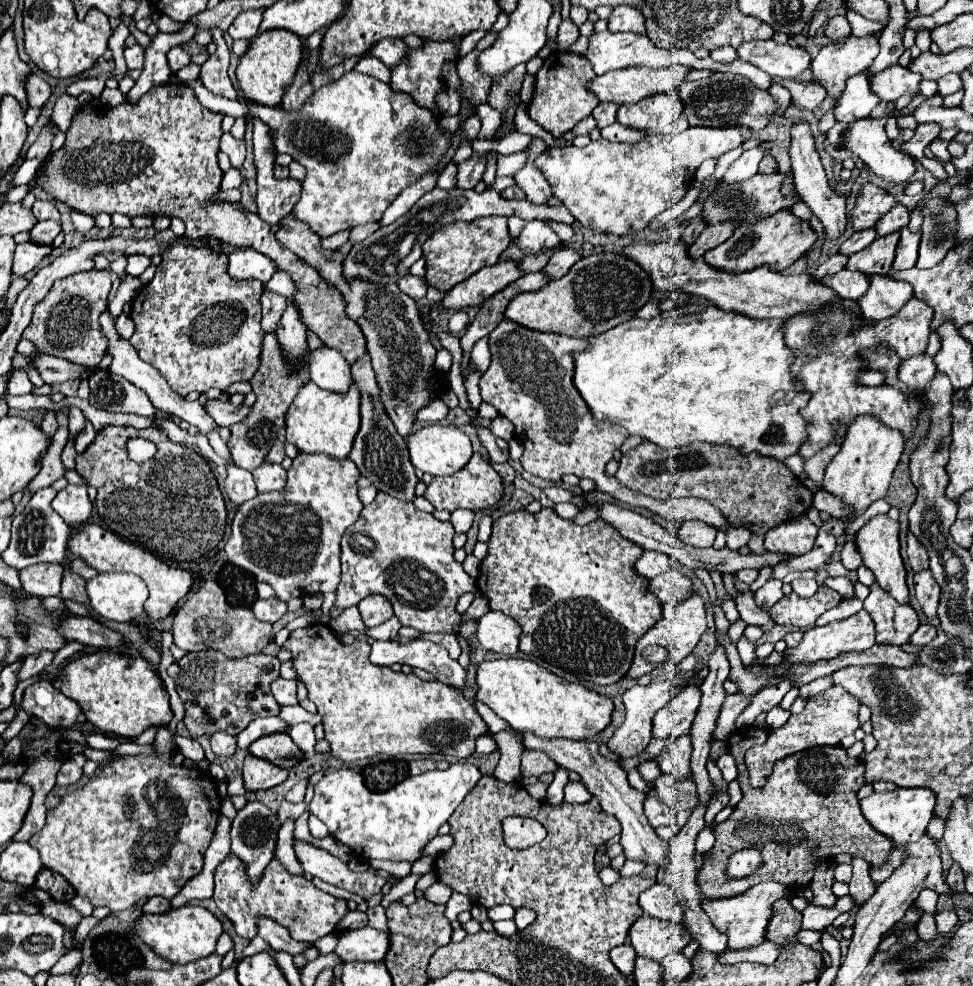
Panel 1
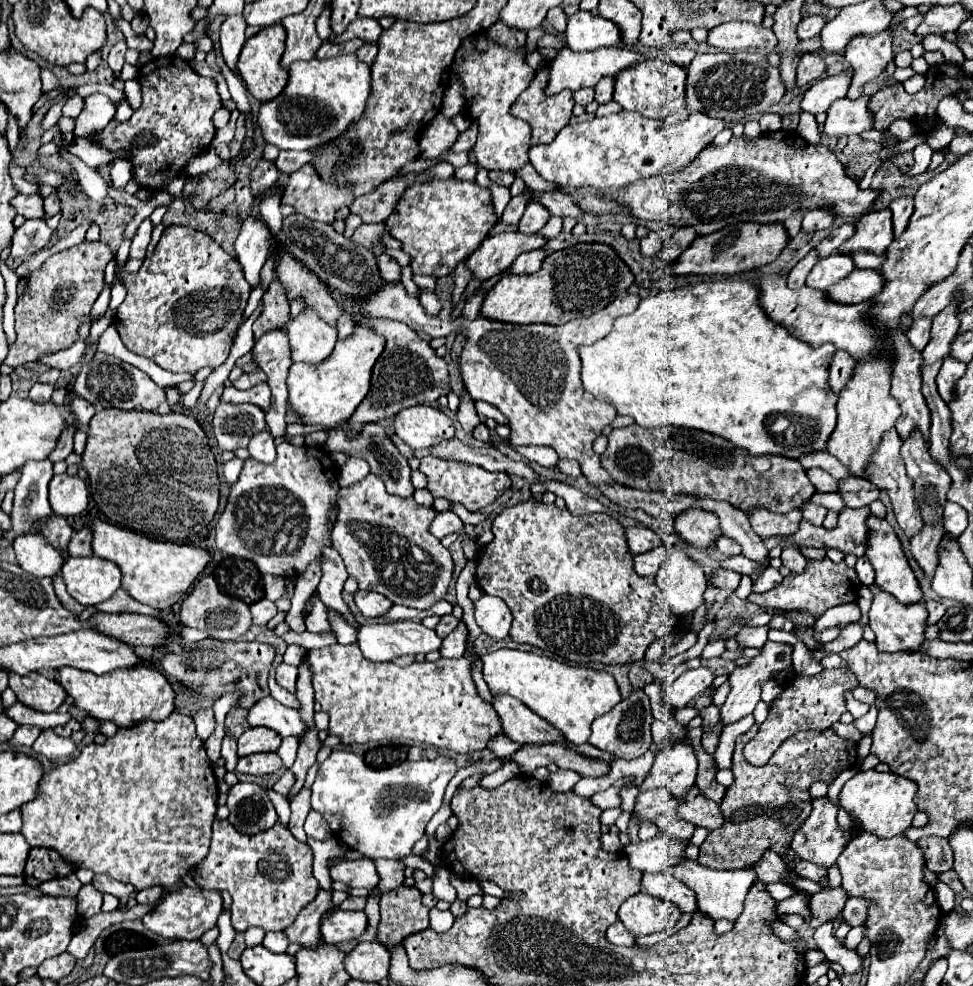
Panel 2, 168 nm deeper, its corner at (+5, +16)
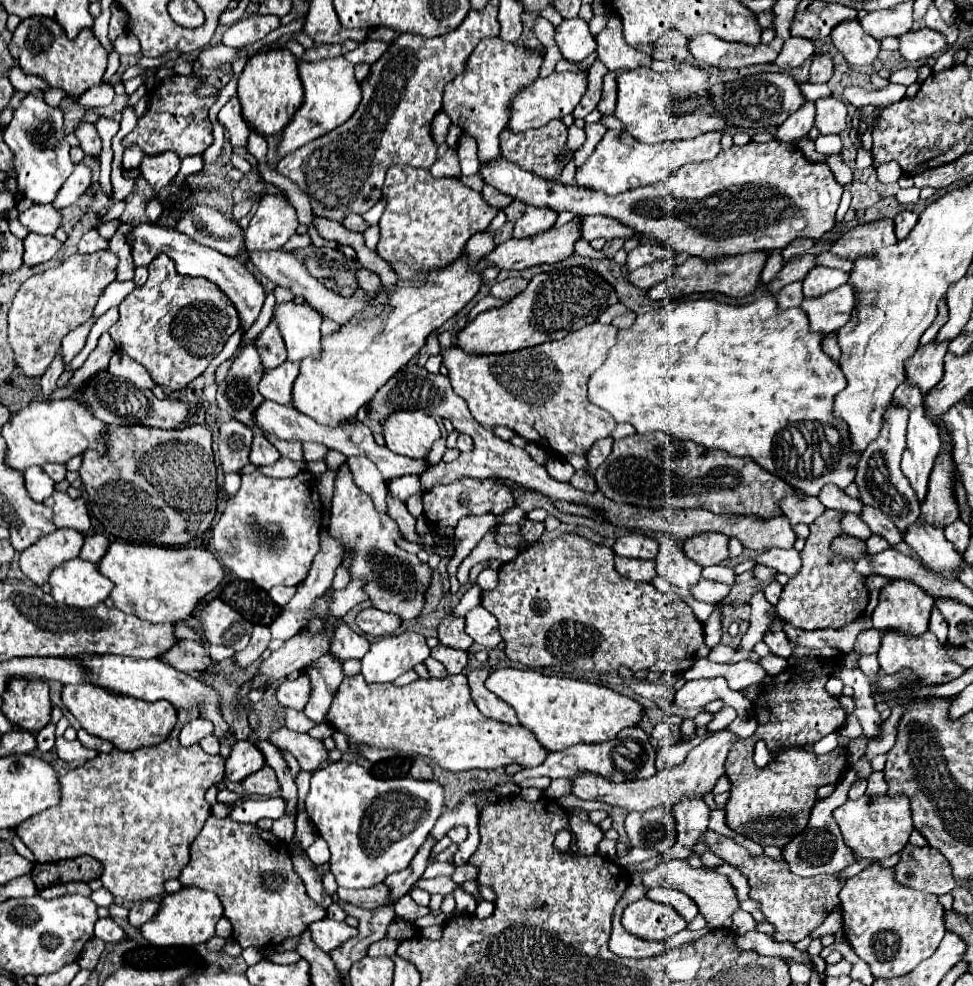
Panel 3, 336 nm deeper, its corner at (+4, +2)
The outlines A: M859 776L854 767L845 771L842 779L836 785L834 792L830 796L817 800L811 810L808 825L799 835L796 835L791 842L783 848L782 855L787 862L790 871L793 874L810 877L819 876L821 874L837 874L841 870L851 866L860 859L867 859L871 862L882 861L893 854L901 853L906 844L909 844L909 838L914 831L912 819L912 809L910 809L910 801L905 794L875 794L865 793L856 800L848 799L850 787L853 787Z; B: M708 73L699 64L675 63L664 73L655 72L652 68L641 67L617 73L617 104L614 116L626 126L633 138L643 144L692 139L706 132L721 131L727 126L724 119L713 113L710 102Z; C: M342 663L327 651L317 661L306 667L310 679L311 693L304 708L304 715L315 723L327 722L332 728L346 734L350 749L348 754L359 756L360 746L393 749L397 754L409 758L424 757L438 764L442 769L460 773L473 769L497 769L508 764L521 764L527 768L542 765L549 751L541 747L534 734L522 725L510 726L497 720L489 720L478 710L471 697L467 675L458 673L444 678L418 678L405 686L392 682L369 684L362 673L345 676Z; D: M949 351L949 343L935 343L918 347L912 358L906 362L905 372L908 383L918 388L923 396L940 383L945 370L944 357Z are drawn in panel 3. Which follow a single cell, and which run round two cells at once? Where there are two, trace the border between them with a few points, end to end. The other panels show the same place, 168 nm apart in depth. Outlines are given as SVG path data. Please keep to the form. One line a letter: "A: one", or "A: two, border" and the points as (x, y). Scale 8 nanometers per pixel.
A: two, border (847, 799), (832, 812), (832, 816), (841, 831), (843, 841), (849, 847), (856, 861)
B: one
C: two, border (344, 674), (332, 696), (331, 703), (324, 716), (325, 720)
D: one

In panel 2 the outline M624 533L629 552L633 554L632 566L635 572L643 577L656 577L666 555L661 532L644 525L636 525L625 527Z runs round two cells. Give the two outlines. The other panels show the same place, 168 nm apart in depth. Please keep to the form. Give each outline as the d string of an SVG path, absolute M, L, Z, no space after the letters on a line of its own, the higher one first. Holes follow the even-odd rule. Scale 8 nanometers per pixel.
M644 525L624 528L625 541L629 552L633 555L648 552L649 549L662 545L661 532Z
M663 545L649 549L648 552L633 555L632 566L639 576L654 576L658 574L662 560L666 555L666 547Z

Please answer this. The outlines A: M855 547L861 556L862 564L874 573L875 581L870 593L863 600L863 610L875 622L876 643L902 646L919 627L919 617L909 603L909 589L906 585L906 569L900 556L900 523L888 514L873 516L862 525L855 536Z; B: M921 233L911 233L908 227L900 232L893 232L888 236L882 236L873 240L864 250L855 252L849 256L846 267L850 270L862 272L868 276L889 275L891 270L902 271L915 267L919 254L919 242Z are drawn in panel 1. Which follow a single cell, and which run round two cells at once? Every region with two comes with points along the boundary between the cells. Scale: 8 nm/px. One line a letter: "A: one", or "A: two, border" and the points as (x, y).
A: two, border (875, 580), (896, 600), (908, 603)
B: two, border (900, 232), (895, 251), (891, 269)

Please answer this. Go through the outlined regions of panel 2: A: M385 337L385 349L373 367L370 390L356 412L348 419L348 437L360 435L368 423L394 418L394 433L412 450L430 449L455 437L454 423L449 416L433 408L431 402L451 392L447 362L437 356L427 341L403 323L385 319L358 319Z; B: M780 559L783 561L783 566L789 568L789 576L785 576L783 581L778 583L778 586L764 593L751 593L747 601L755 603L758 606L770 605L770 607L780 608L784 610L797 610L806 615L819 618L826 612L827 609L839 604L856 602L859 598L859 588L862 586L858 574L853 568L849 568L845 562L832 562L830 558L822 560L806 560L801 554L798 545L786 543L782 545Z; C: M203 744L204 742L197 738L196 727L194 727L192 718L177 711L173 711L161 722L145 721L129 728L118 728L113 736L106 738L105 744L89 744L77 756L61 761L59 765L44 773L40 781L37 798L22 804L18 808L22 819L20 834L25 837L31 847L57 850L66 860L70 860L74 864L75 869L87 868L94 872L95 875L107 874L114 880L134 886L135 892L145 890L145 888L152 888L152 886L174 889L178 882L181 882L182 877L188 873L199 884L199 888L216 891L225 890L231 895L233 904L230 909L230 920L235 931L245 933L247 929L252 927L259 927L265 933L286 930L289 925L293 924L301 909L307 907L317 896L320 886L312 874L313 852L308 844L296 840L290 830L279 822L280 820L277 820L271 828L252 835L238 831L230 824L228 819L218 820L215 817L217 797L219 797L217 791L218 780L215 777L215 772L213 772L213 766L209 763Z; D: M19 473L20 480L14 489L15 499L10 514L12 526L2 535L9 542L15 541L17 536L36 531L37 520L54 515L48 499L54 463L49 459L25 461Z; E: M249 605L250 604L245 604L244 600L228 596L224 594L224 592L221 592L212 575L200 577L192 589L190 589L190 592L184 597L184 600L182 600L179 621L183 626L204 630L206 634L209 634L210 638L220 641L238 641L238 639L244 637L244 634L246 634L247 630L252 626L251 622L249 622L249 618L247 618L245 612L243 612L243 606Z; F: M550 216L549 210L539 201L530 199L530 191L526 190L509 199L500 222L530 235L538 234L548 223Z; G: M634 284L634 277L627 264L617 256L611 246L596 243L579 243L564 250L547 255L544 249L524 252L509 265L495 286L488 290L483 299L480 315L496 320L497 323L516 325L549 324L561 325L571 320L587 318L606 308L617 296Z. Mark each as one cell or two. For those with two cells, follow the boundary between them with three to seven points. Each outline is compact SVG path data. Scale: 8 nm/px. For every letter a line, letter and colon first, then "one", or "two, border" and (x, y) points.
A: two, border (430, 405), (428, 403), (419, 403), (403, 407), (394, 417)
B: two, border (807, 560), (801, 572), (790, 572)
C: two, border (215, 817), (211, 822), (208, 850), (188, 872)
D: one
E: one
F: two, border (529, 198), (517, 221), (516, 227)
G: two, border (548, 255), (542, 261), (539, 269), (533, 273), (521, 275), (503, 274)

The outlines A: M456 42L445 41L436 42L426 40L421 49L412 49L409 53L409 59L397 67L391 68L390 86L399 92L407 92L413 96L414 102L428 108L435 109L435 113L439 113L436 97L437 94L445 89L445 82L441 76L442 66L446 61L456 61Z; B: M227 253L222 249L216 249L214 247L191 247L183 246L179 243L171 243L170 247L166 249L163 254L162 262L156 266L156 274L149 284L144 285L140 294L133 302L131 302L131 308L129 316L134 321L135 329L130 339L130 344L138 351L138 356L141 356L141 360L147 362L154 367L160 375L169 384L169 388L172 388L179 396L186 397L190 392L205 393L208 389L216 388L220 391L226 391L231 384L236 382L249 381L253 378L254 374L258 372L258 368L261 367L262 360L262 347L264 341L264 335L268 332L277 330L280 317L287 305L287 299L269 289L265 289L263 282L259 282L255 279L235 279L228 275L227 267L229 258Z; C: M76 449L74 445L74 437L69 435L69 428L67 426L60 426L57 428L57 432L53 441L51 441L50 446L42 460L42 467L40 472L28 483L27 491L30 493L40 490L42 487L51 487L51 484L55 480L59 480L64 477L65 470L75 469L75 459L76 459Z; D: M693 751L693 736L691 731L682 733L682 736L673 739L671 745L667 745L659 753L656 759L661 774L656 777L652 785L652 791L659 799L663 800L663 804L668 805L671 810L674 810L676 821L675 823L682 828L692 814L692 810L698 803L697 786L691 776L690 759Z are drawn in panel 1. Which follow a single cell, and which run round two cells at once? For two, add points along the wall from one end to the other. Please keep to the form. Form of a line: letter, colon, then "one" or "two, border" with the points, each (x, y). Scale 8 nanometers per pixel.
A: one
B: two, border (264, 288), (260, 297), (260, 325), (267, 332)
C: two, border (69, 435), (60, 453), (60, 461), (65, 469)
D: two, border (661, 773), (665, 772), (677, 780), (683, 776), (690, 775)

